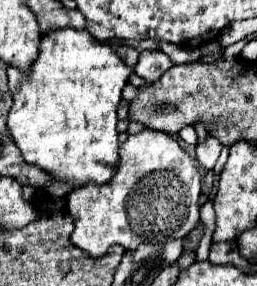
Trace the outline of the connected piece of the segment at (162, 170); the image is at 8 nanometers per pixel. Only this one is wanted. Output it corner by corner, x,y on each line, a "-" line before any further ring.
143,129
143,131
139,131
139,133
135,133
135,135
129,135
127,137
127,141
125,143
121,143
121,147
119,147
119,167
117,167
117,171
115,171
115,175
113,175
113,179
111,181
107,181
107,183
103,183
103,185
99,185
99,183
85,183
85,185
81,185
79,189
75,189
69,197
67,197
67,209
69,209
69,213
71,213
71,217
73,217
73,221
75,221
75,231
73,231
73,235
71,235
71,241
73,241
73,245
75,247
79,247
79,249
83,249
83,251
87,251
91,257
95,257
95,259
99,259
99,257
103,257
105,253
107,253
107,249
111,247
111,245
123,245
125,249
137,249
141,243
159,243
161,239
165,239
165,237
169,237
169,239
183,239
183,237
187,237
197,225
199,225
199,207
197,207
197,201
199,201
199,193
201,193
201,173
199,173
199,169
197,169
197,163
195,163
195,159
193,157
189,157
189,153
179,145
179,141
173,137
173,135
167,135
167,133
159,133
159,131
153,131
153,129

